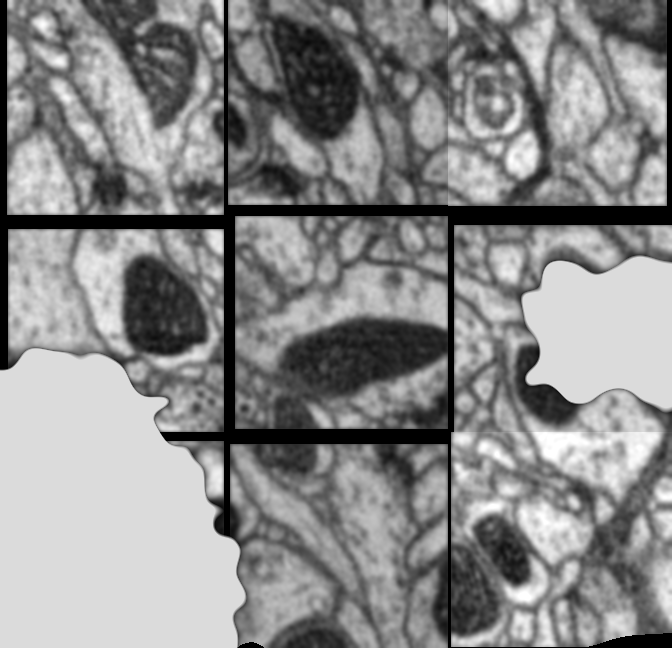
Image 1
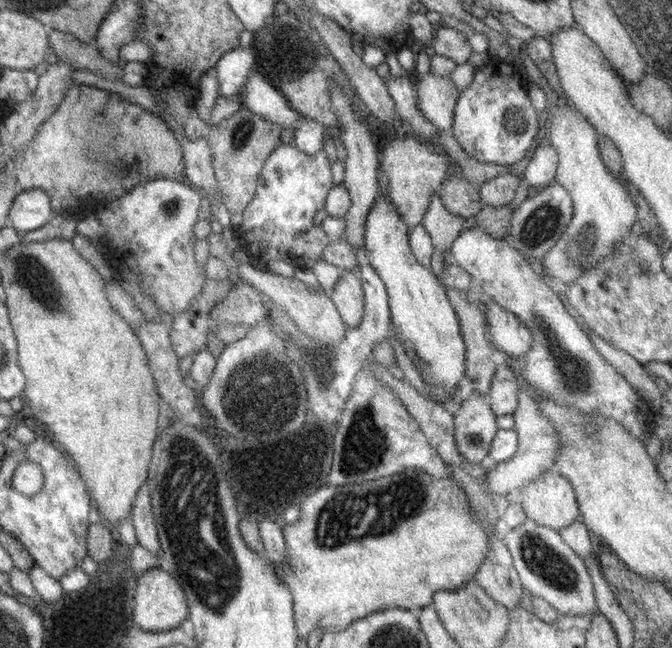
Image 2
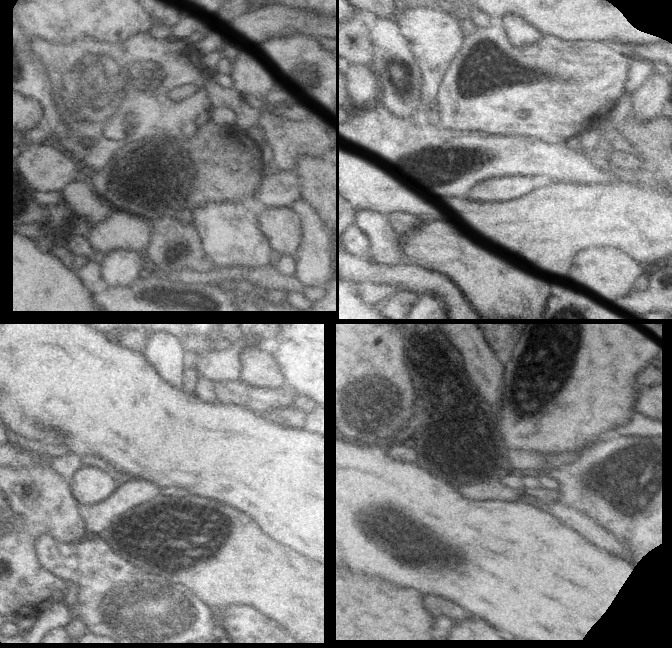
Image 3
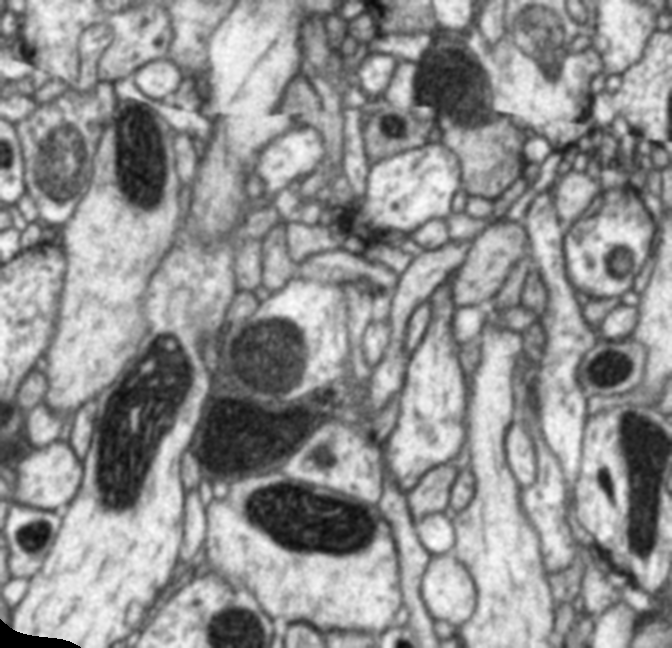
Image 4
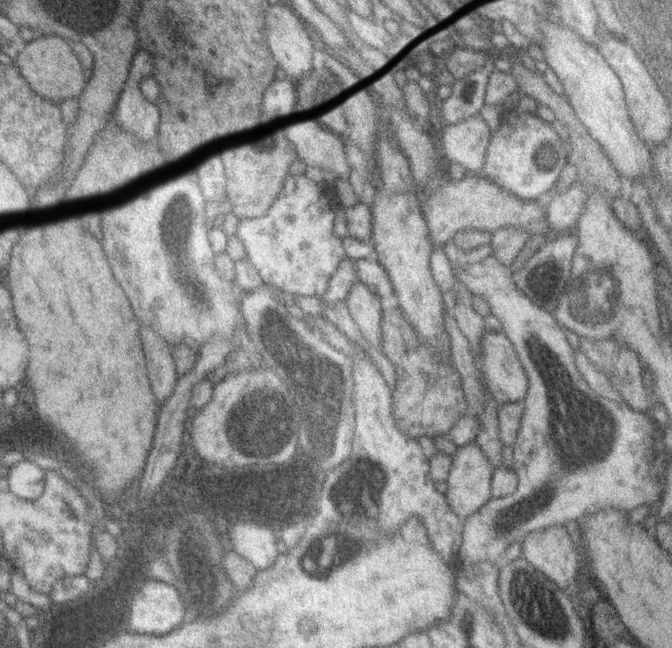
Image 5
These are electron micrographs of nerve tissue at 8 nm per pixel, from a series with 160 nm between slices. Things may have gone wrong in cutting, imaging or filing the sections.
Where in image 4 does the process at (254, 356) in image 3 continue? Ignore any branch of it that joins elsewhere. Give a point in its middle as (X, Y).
(304, 242)

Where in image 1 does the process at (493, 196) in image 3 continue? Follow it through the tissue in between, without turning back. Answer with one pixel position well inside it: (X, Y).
(389, 339)

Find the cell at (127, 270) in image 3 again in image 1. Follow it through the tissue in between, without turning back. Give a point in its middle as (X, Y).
(217, 45)

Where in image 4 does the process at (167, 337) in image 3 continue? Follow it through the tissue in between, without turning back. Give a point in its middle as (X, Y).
(301, 151)

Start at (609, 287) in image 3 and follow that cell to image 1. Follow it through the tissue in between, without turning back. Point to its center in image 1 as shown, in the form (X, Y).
(556, 535)

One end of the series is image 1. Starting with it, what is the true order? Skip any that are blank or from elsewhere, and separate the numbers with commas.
1, 5, 2, 4, 3

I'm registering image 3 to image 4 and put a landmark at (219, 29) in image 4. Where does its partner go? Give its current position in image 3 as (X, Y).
(40, 422)

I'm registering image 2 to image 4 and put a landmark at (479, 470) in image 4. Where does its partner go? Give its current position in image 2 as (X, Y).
(504, 367)

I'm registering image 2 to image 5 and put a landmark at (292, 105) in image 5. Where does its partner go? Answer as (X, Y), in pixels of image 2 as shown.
(257, 62)

